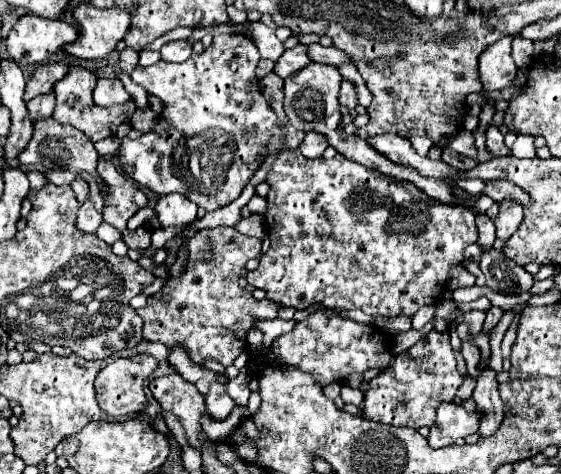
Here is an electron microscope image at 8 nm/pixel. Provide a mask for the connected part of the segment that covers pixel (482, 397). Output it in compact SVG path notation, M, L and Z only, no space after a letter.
M487 368L479 374L477 378L477 386L473 390L473 400L477 402L477 408L485 412L481 428L479 428L479 436L487 438L493 436L499 430L499 424L503 422L503 400L499 396L499 382L495 378L497 374Z

